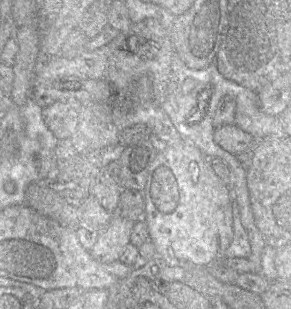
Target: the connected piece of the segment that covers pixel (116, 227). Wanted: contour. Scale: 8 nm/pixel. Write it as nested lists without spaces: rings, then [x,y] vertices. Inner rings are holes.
[[[118,213],[114,214],[108,226],[99,232],[97,241],[90,250],[92,257],[102,263],[118,260],[130,243],[135,223]]]

